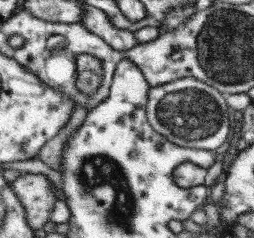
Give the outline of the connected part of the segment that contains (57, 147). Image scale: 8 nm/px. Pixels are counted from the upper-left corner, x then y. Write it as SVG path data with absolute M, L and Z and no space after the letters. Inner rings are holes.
M77 104L75 110L73 110L73 114L71 114L71 118L69 118L69 124L67 124L55 138L47 140L47 142L43 144L43 148L37 152L35 158L41 160L43 164L47 164L49 168L57 170L57 168L61 166L59 160L61 160L61 152L63 152L63 146L65 146L67 136L69 136L75 128L81 126L81 122L85 120L85 116L87 116L87 108L85 108L83 104Z

